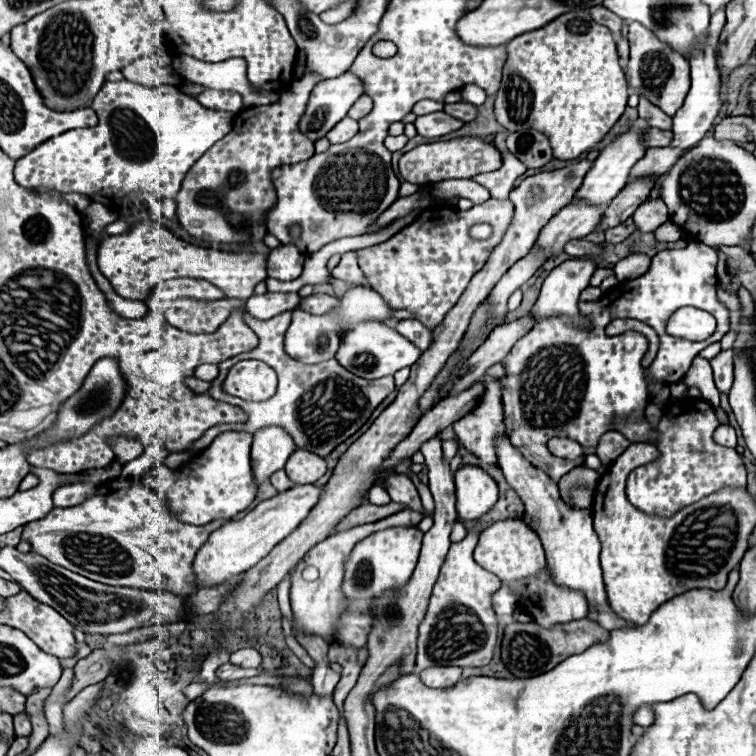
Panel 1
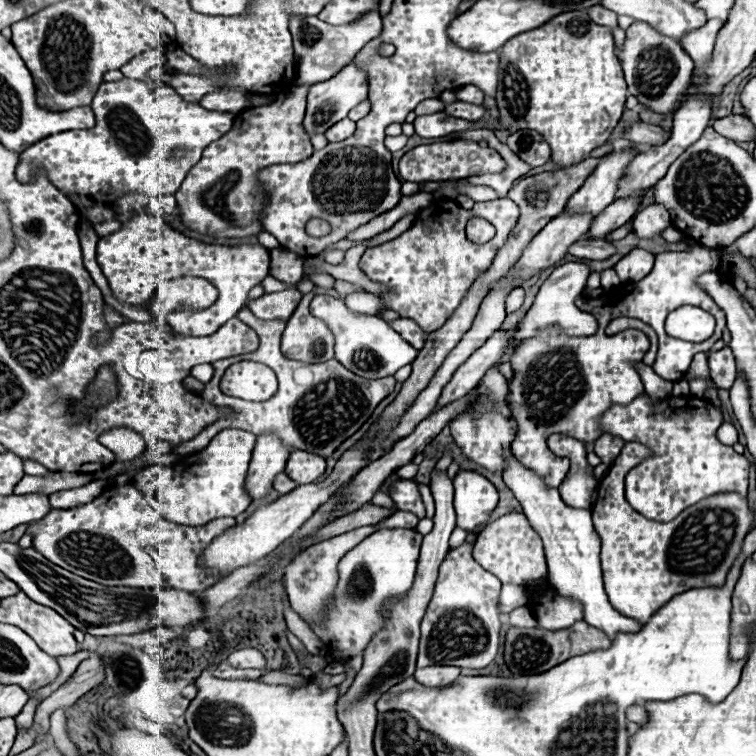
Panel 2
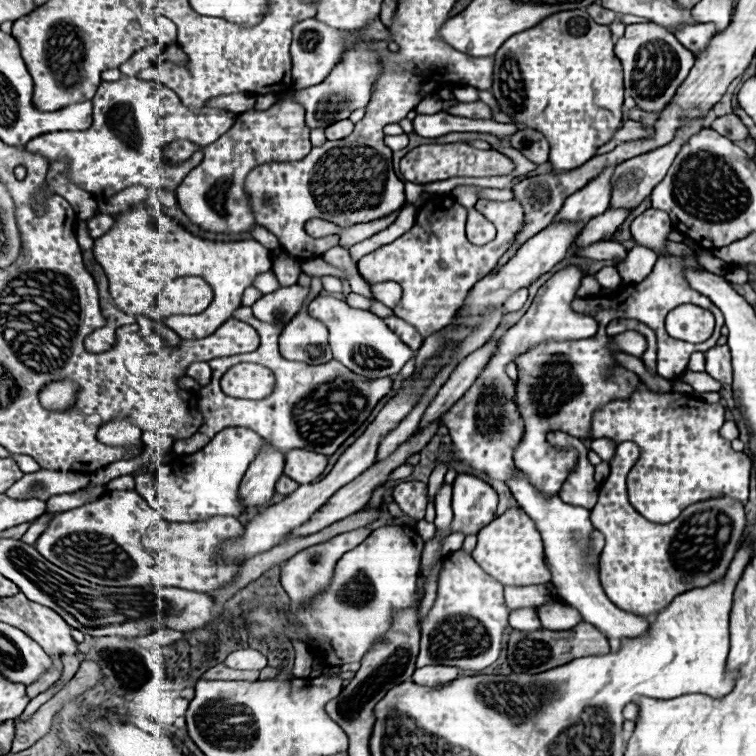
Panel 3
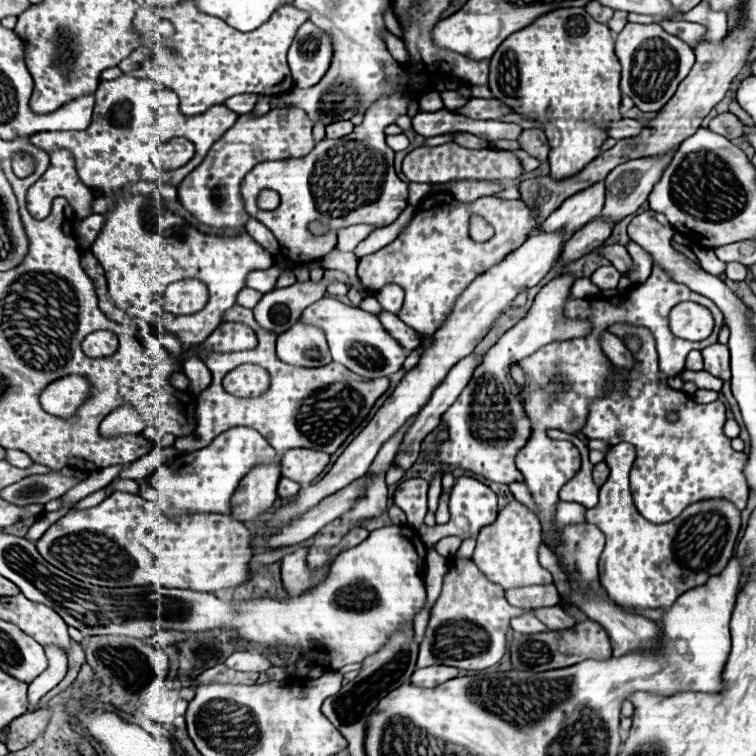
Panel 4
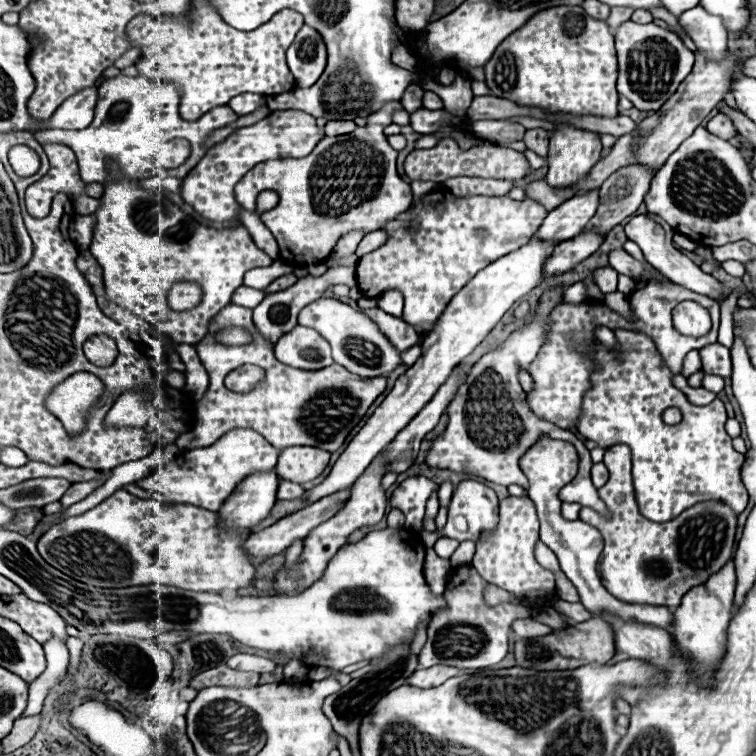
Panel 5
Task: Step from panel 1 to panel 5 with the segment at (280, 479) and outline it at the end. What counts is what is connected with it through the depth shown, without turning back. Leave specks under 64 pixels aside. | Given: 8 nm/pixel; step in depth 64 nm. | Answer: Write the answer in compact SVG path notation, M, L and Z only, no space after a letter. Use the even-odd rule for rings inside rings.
M280 482L278 486L278 500L296 500L296 498L304 498L304 488L298 484L288 484L288 482Z

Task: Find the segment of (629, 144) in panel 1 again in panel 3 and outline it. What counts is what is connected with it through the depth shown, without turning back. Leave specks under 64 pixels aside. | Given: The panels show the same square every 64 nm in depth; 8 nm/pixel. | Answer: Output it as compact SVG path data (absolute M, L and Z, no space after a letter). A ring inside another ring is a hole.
M606 168L596 180L588 182L580 192L574 192L556 214L556 222L588 222L608 210L610 202L610 176L614 168Z

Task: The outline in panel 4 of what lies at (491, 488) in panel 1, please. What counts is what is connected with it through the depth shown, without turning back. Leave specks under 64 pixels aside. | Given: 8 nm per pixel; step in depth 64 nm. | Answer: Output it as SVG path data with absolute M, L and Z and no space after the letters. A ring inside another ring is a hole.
M458 478L454 488L452 488L452 494L450 494L450 520L448 524L435 525L434 528L428 528L426 524L422 524L418 528L418 534L422 538L422 542L430 548L434 546L440 538L446 538L446 536L460 536L462 540L466 538L476 538L478 532L484 528L484 526L490 526L494 524L498 516L498 504L496 504L496 494L482 482L474 480L474 478Z

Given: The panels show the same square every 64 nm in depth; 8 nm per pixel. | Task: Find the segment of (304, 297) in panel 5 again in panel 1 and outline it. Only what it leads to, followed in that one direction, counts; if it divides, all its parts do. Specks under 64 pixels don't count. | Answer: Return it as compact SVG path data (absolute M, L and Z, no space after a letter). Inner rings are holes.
M266 292L266 294L254 294L246 302L246 310L258 318L274 318L276 314L290 312L298 306L300 296L298 292Z

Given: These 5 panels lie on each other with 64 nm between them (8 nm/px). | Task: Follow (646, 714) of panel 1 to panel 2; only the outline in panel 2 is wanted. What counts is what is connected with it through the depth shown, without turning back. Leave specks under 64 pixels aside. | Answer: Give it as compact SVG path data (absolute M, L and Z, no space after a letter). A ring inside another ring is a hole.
M638 704L630 706L630 708L626 710L626 716L628 716L628 720L630 720L630 722L646 724L646 712L644 712L644 708L642 708L642 706L638 706Z

